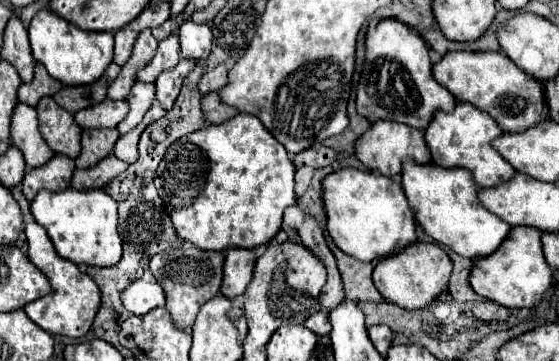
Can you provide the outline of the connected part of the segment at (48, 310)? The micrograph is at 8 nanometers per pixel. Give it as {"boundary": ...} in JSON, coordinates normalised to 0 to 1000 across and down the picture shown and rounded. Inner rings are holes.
{"boundary":[[[54,615],[54,620],[47,620],[43,643],[47,643],[47,659],[50,659],[50,715],[54,715],[54,726],[68,748],[75,748],[89,770],[89,787],[93,787],[89,814],[75,820],[72,831],[54,837],[43,853],[47,870],[54,875],[57,892],[64,892],[75,914],[82,914],[89,925],[107,925],[107,931],[122,931],[122,936],[150,931],[161,914],[161,903],[168,892],[168,875],[175,864],[175,848],[179,848],[175,792],[168,787],[168,776],[157,759],[143,753],[136,731],[129,731],[125,720],[114,720],[100,704],[93,665],[86,659],[82,637],[72,620]]]}

